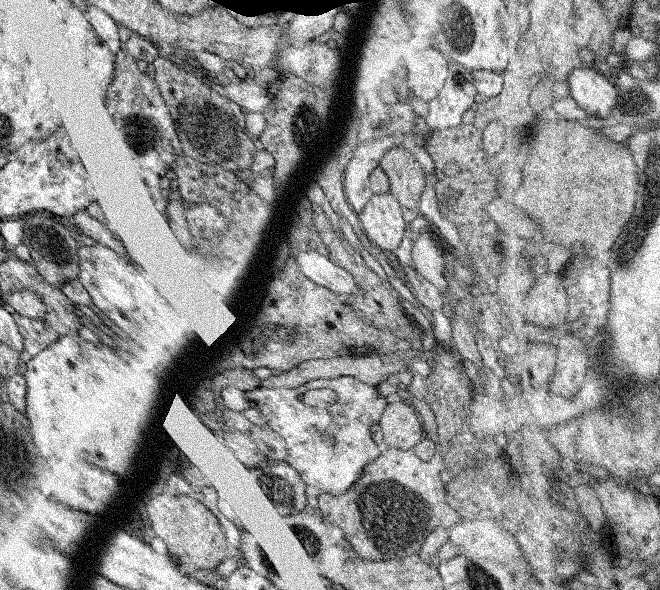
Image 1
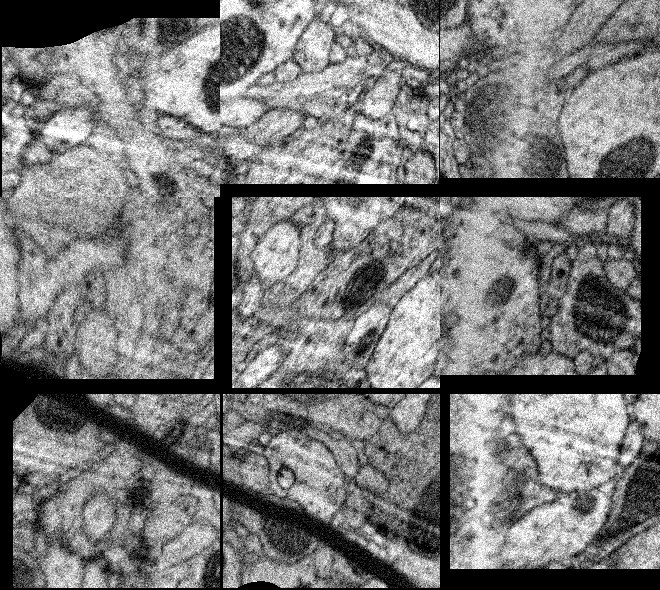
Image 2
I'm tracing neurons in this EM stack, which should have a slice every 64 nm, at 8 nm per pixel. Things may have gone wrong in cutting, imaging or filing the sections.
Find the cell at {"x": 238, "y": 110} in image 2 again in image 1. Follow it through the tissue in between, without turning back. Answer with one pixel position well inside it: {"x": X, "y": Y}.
{"x": 428, "y": 74}

